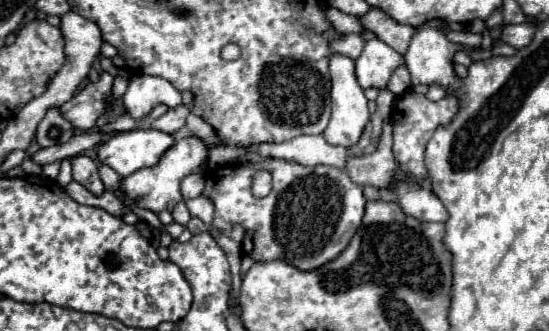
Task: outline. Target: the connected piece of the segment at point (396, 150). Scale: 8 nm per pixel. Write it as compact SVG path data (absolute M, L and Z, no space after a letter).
M407 90L397 98L397 104L391 112L393 154L395 154L395 160L399 162L399 168L403 174L411 174L411 178L415 178L415 182L421 182L423 178L427 178L427 168L423 162L425 146L439 126L449 126L453 122L457 112L459 112L459 98L453 94L445 96L437 102L431 102L425 94L417 94L415 90Z

